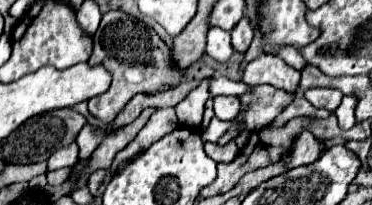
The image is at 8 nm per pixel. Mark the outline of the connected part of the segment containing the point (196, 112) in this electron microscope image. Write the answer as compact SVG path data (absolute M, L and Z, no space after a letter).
M208 78L200 82L198 88L194 88L188 98L184 98L174 110L176 110L176 116L180 120L182 126L186 128L200 128L202 124L202 112L204 112L204 102L210 98L210 92L208 92Z

